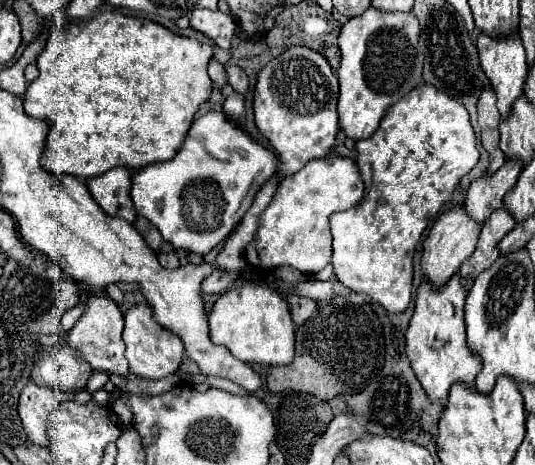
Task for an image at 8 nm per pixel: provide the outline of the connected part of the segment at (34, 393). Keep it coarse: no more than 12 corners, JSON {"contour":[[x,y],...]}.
{"contour":[[33,381],[21,391],[19,417],[33,445],[49,447],[47,417],[61,391]]}

